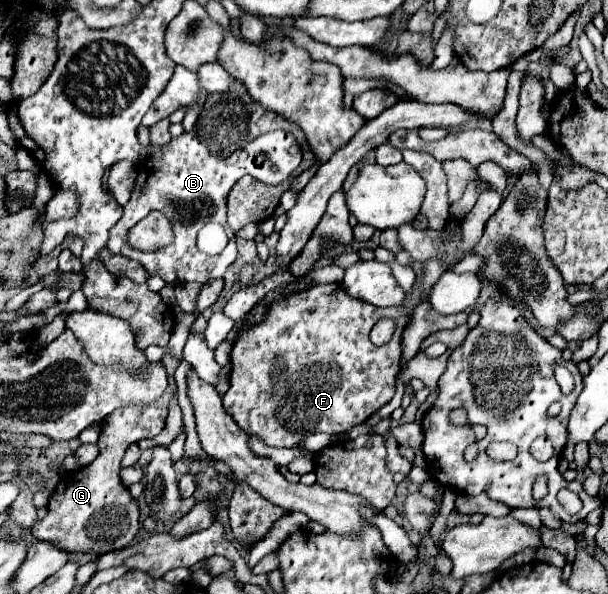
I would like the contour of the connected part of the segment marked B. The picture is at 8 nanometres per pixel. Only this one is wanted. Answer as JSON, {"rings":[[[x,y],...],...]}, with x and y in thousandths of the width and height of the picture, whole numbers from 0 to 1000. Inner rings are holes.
{"rings":[[[447,221],[438,227],[428,227],[424,234],[411,237],[405,247],[388,251],[378,261],[368,258],[349,258],[339,244],[332,244],[322,231],[322,224],[299,224],[296,231],[283,234],[273,244],[273,254],[260,268],[237,268],[224,278],[227,301],[217,322],[214,338],[204,345],[201,369],[181,386],[181,406],[178,423],[184,429],[214,433],[220,439],[230,439],[234,449],[247,466],[263,466],[273,476],[293,480],[293,476],[339,476],[349,470],[368,466],[372,453],[388,436],[388,406],[385,389],[372,375],[372,335],[382,318],[382,311],[398,301],[401,295],[418,295],[418,301],[438,308],[438,311],[457,311],[467,301],[474,301],[487,281],[497,271],[497,251],[480,224],[470,221]],[[454,281],[454,288],[447,288]],[[250,352],[260,352],[273,359],[273,365],[286,379],[286,409],[280,409],[270,419],[260,419],[253,426],[224,423],[207,409],[211,386],[237,369]],[[339,375],[362,375],[368,379],[378,409],[362,429],[339,429],[322,416],[322,396]]]}

